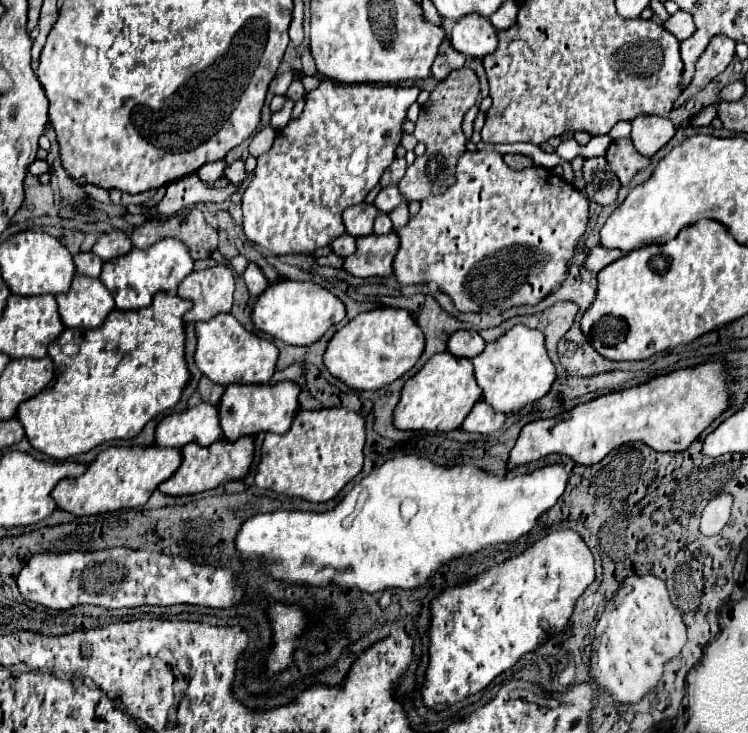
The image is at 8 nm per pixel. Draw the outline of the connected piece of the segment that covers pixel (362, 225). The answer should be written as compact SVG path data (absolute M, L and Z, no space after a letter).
M358 204L354 208L348 208L344 212L344 226L346 226L346 232L350 236L370 236L372 234L372 226L374 226L374 220L378 218L380 210L374 206L374 204Z

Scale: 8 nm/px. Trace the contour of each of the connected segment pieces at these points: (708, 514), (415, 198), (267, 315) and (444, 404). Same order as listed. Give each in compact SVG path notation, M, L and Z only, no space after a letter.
M718 494L708 502L708 506L702 512L700 518L700 534L702 536L716 536L730 518L730 506L732 496L730 494Z
M460 68L454 70L446 80L442 80L430 94L428 102L420 108L414 136L426 144L426 152L418 156L414 164L408 166L404 178L398 184L406 202L422 202L428 196L446 192L454 184L456 164L466 152L466 136L462 136L462 128L460 128L462 116L470 106L476 104L478 92L480 88L478 88L476 72L470 68Z
M278 280L276 284L270 284L266 292L256 298L252 308L252 322L258 330L292 346L312 346L326 334L330 326L340 324L344 316L344 304L334 294L314 282L294 280Z
M442 352L430 358L424 368L404 384L400 402L394 410L394 426L400 430L452 432L462 426L478 400L482 400L482 390L474 380L472 362L468 358Z

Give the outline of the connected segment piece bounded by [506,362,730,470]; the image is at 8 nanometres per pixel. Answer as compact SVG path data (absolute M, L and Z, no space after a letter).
M722 362L656 376L646 384L612 392L572 408L568 414L526 424L508 456L506 470L538 462L546 456L568 456L574 464L596 464L614 448L644 442L656 452L682 452L718 418L730 400L730 376Z

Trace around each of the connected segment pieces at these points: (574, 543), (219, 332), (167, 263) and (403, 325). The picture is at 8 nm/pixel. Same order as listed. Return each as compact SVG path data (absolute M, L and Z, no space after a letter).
M574 530L550 532L520 556L478 574L472 582L446 588L432 600L430 666L422 688L424 704L442 710L486 688L516 660L564 630L580 594L594 580L594 558Z
M218 314L212 320L198 322L196 338L196 364L204 376L208 376L212 382L220 386L228 386L234 382L268 384L272 374L276 372L278 348L272 342L244 330L232 314Z
M160 240L158 244L154 244L146 250L132 248L130 254L104 262L100 280L114 296L118 310L138 310L138 308L150 306L152 296L156 292L176 294L178 284L192 270L194 270L194 260L192 260L190 252L186 250L186 244L182 244L180 240Z
M376 308L358 314L332 336L324 354L324 364L332 376L340 378L350 388L376 392L404 376L420 360L422 350L424 332L408 310Z

